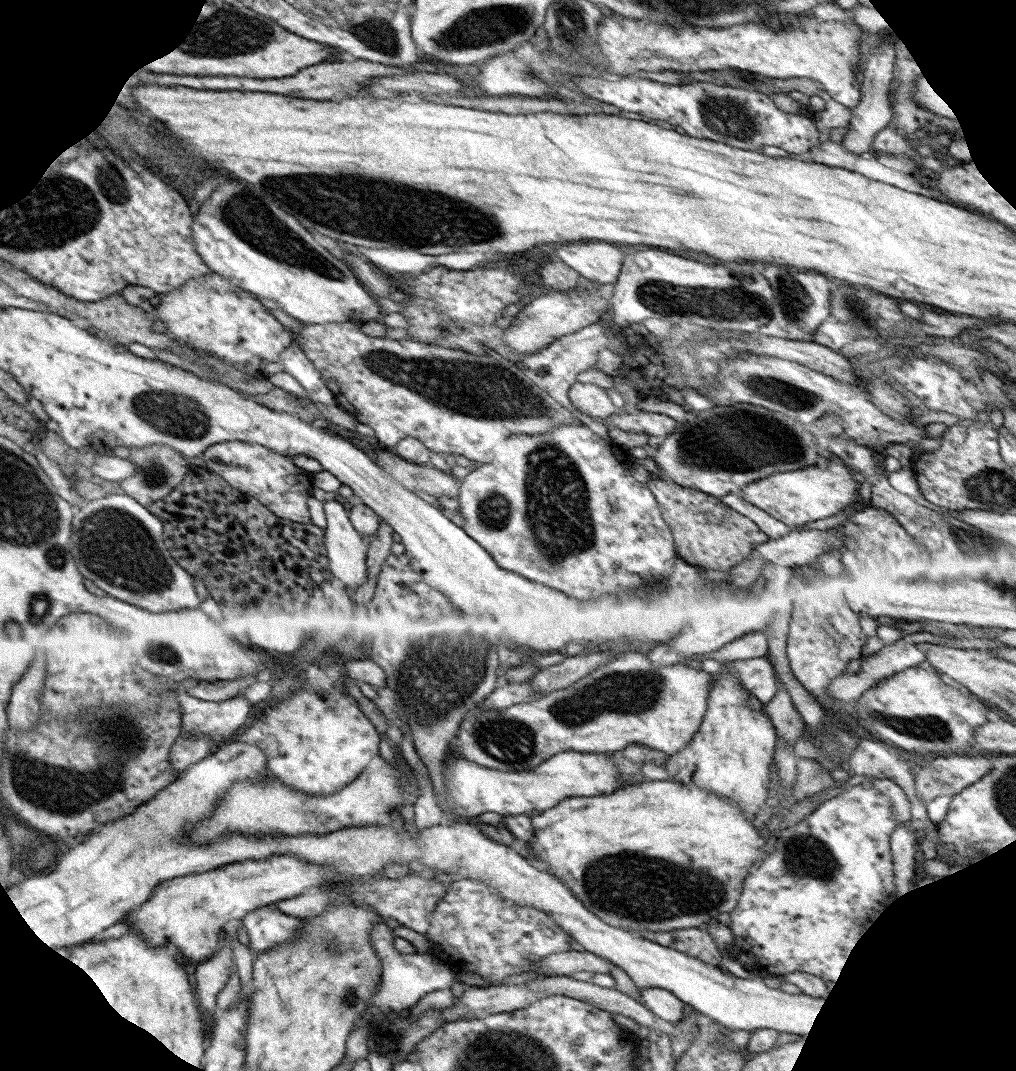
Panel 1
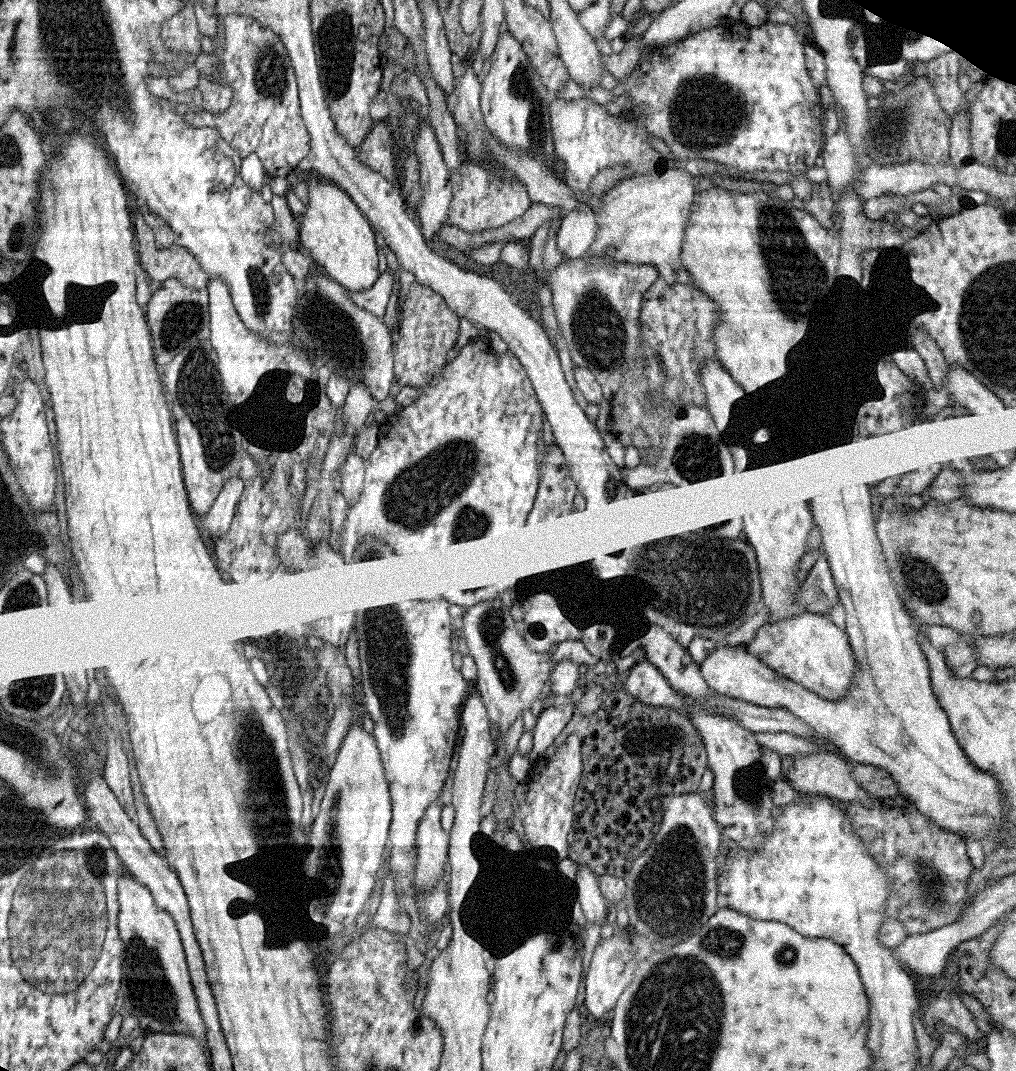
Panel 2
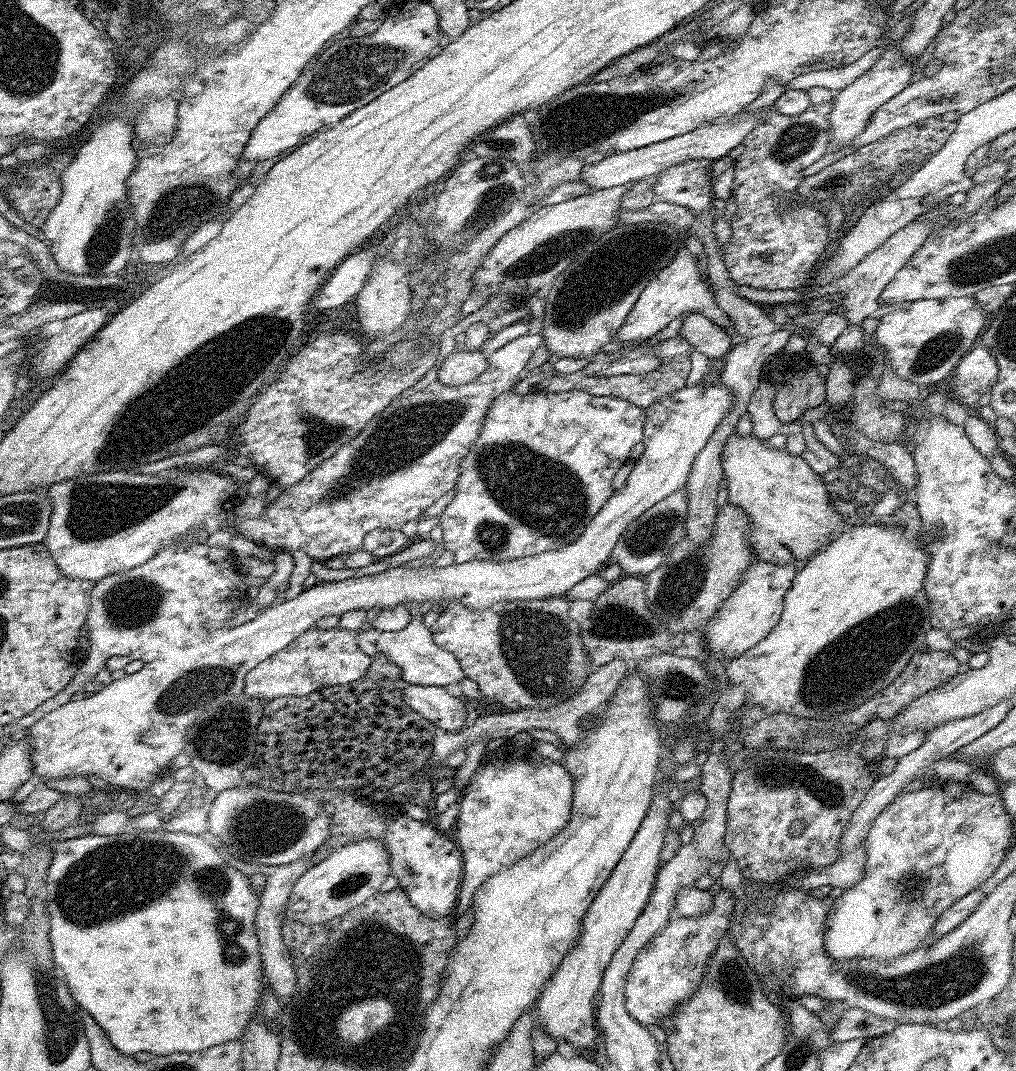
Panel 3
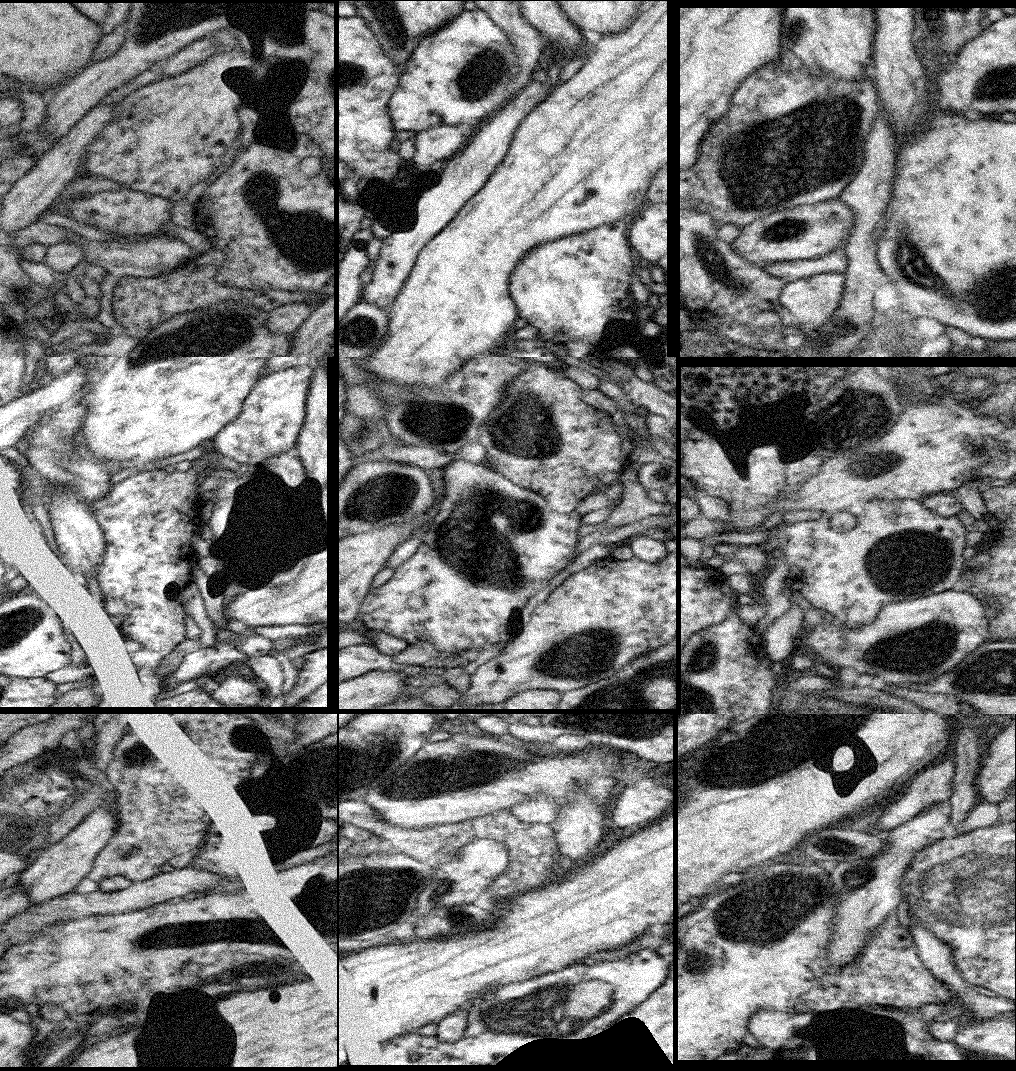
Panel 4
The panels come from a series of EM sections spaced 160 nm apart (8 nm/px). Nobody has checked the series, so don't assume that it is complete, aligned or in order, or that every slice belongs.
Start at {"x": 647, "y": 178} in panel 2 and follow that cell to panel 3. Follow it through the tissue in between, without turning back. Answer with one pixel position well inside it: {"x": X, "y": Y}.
{"x": 792, "y": 517}

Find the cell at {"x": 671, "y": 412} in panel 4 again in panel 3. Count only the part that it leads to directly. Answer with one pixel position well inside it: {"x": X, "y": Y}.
{"x": 436, "y": 704}

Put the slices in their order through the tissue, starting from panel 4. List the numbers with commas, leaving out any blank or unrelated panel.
4, 3, 1, 2

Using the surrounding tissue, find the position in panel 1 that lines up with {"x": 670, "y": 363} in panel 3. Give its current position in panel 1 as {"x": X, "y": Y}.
{"x": 736, "y": 541}

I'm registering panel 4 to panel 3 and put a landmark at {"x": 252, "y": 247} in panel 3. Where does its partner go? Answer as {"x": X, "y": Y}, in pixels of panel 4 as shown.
{"x": 703, "y": 856}

